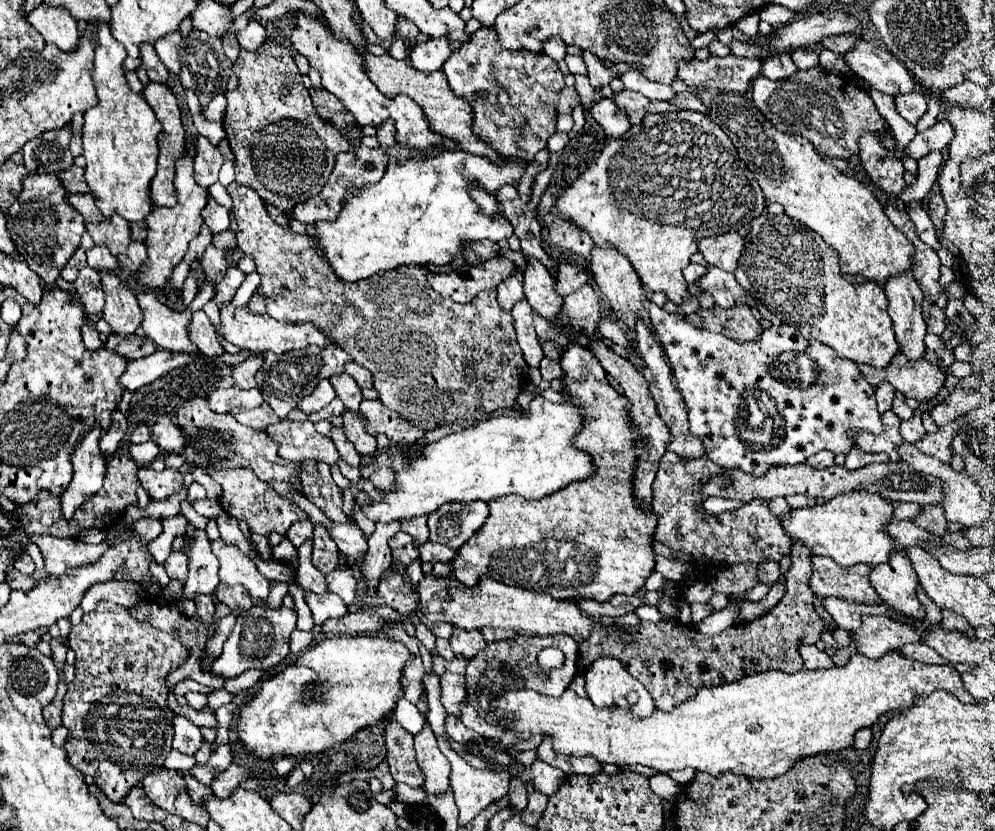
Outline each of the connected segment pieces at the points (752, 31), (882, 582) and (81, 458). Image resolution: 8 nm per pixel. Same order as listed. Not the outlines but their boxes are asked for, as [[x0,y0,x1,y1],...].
[[736,12,760,36],[870,548,926,620],[60,426,106,520]]

